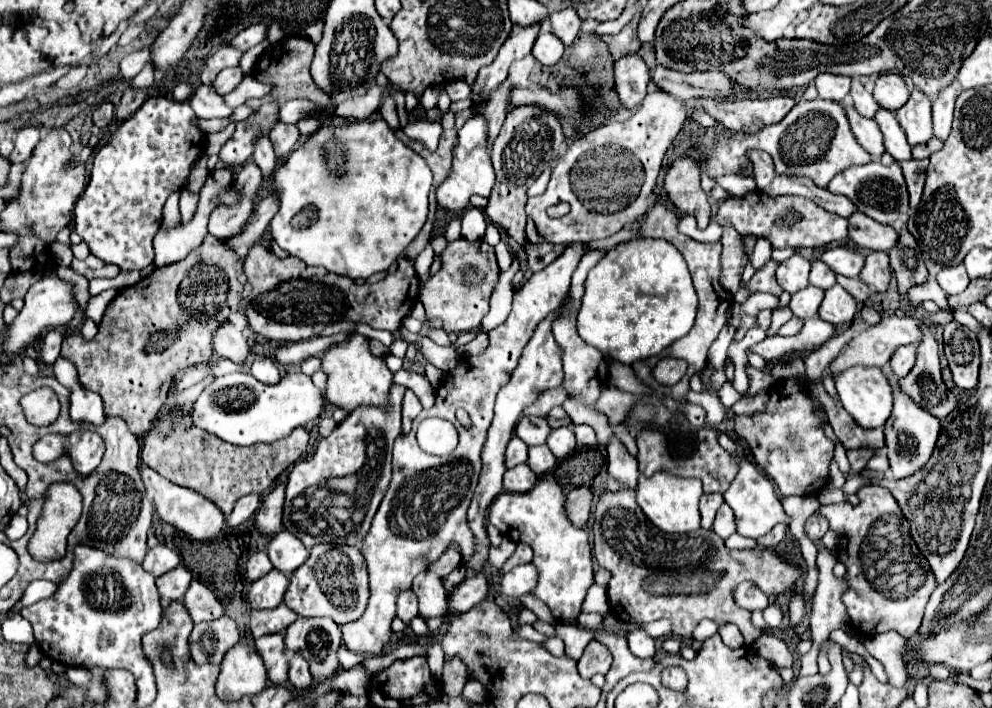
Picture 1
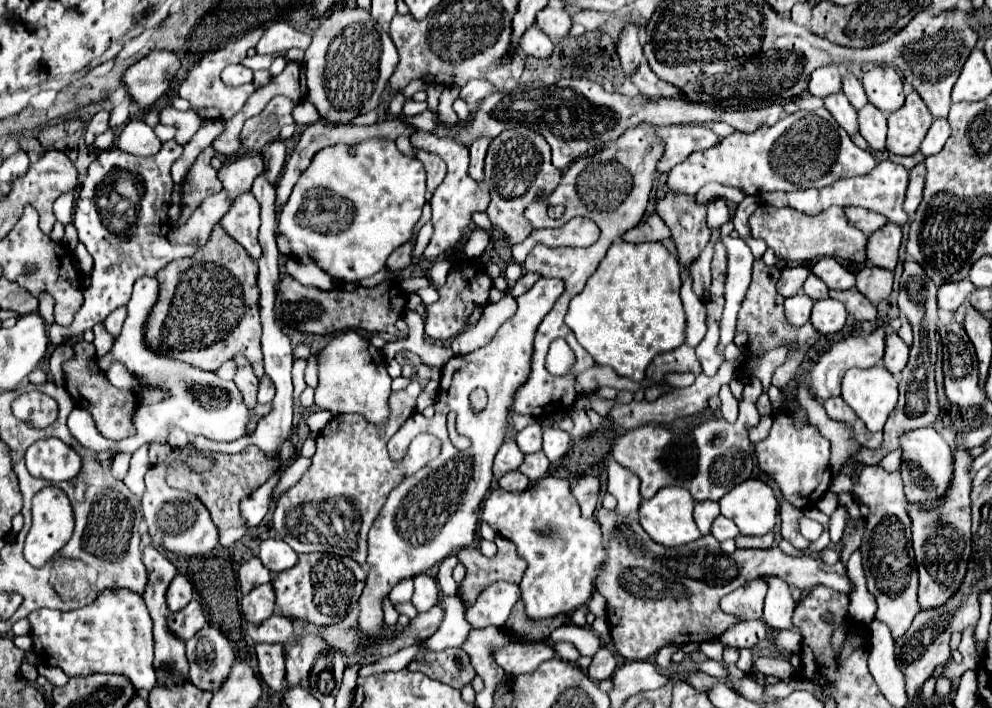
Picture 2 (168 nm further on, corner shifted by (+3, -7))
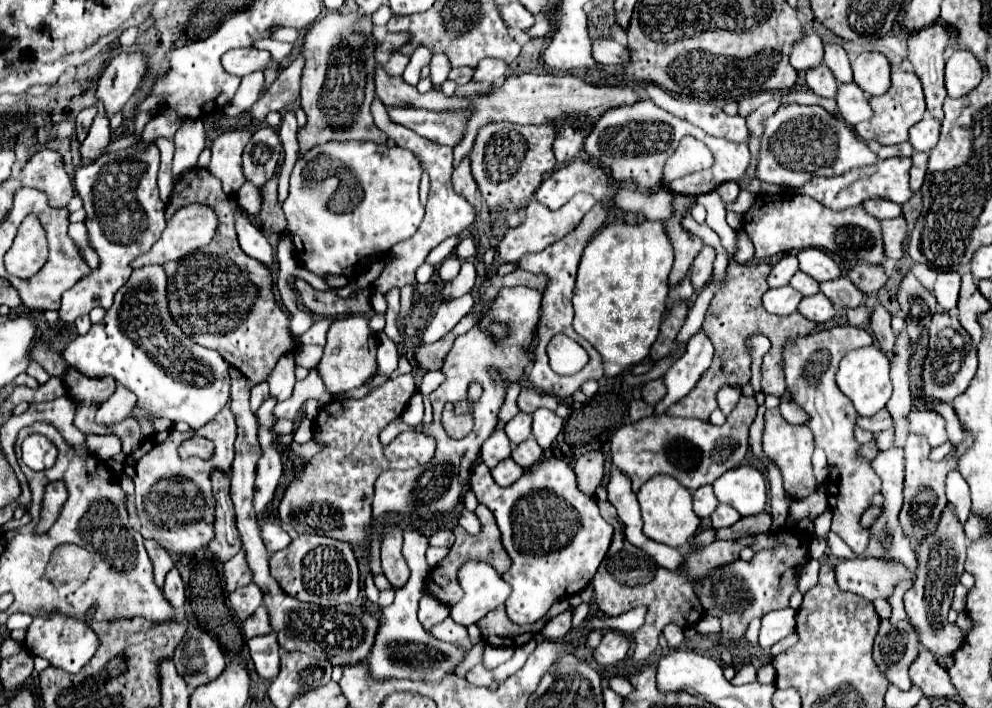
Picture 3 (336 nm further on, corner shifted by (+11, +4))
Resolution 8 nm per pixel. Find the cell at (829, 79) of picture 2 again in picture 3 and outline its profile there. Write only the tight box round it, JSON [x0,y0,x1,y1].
[790,27,824,73]

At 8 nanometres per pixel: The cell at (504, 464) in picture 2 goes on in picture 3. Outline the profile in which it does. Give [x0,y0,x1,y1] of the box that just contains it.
[480,429,512,469]

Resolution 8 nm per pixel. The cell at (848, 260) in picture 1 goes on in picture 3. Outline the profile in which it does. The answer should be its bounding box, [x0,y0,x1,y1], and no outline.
[798,249,842,281]

